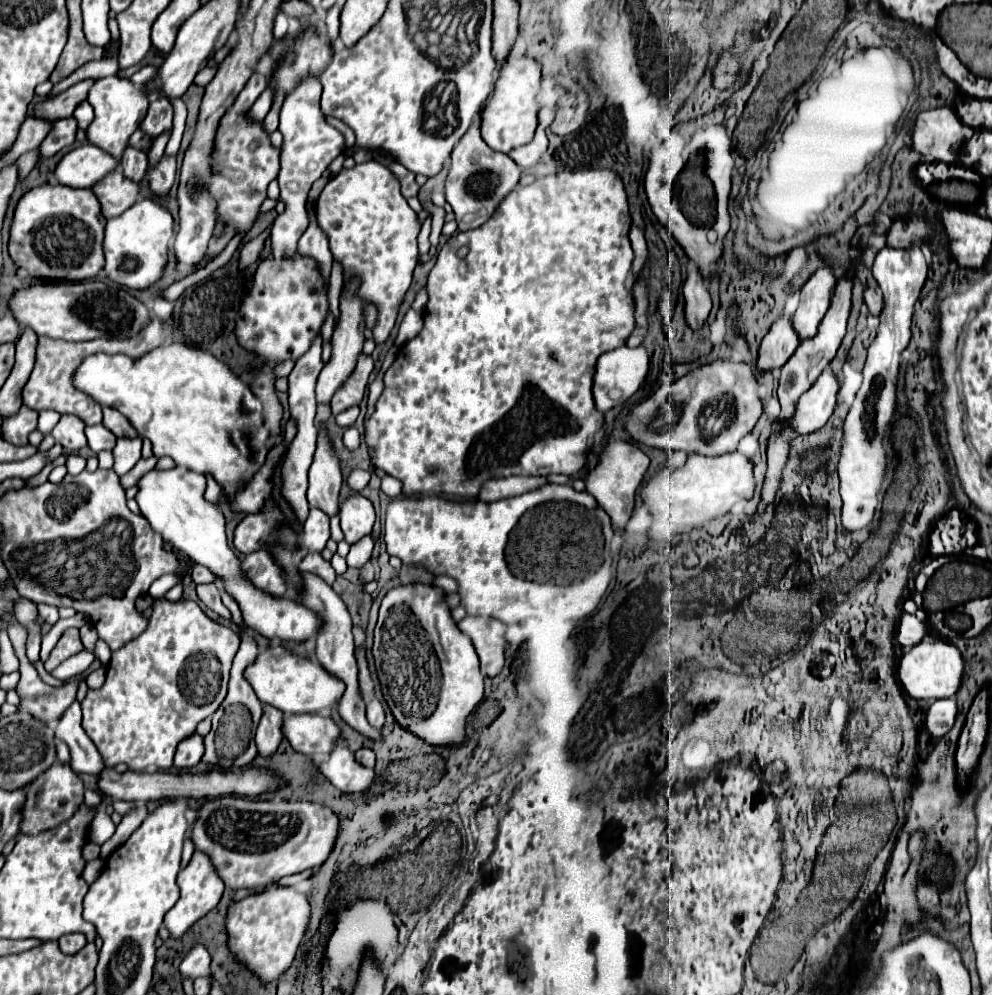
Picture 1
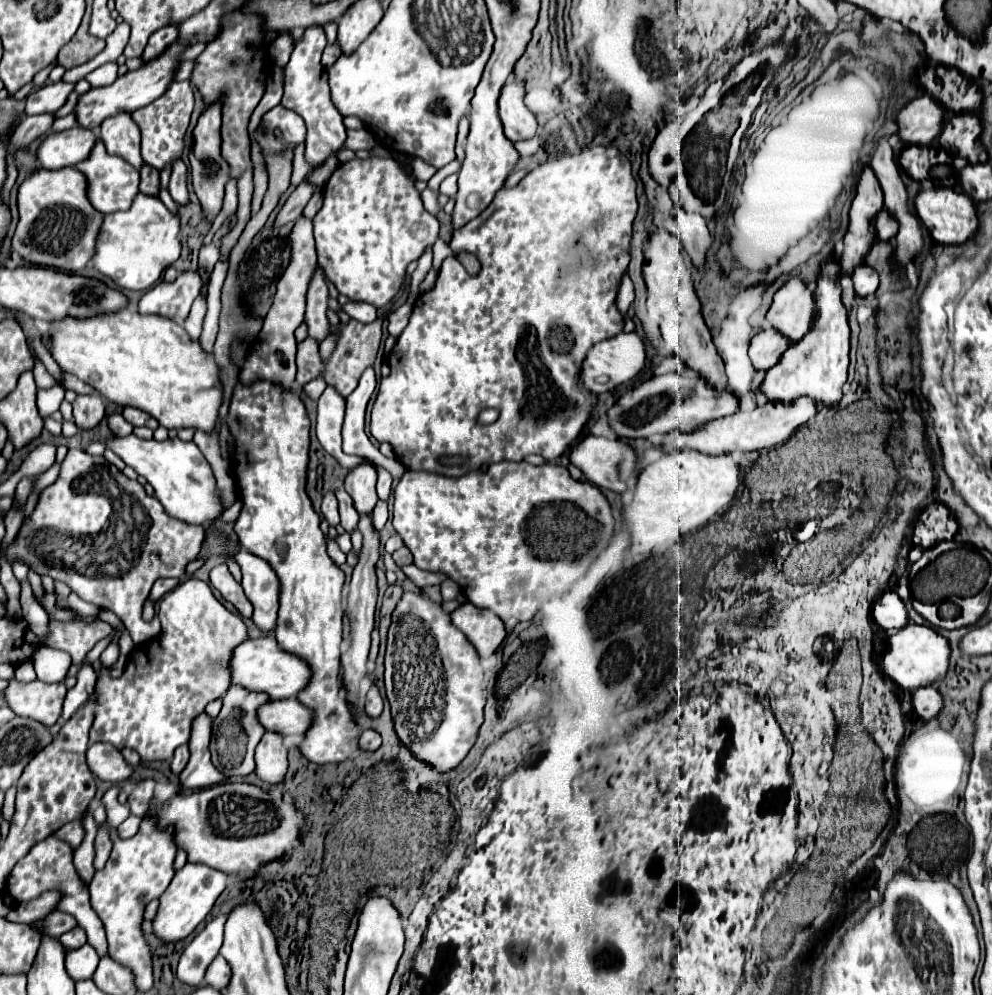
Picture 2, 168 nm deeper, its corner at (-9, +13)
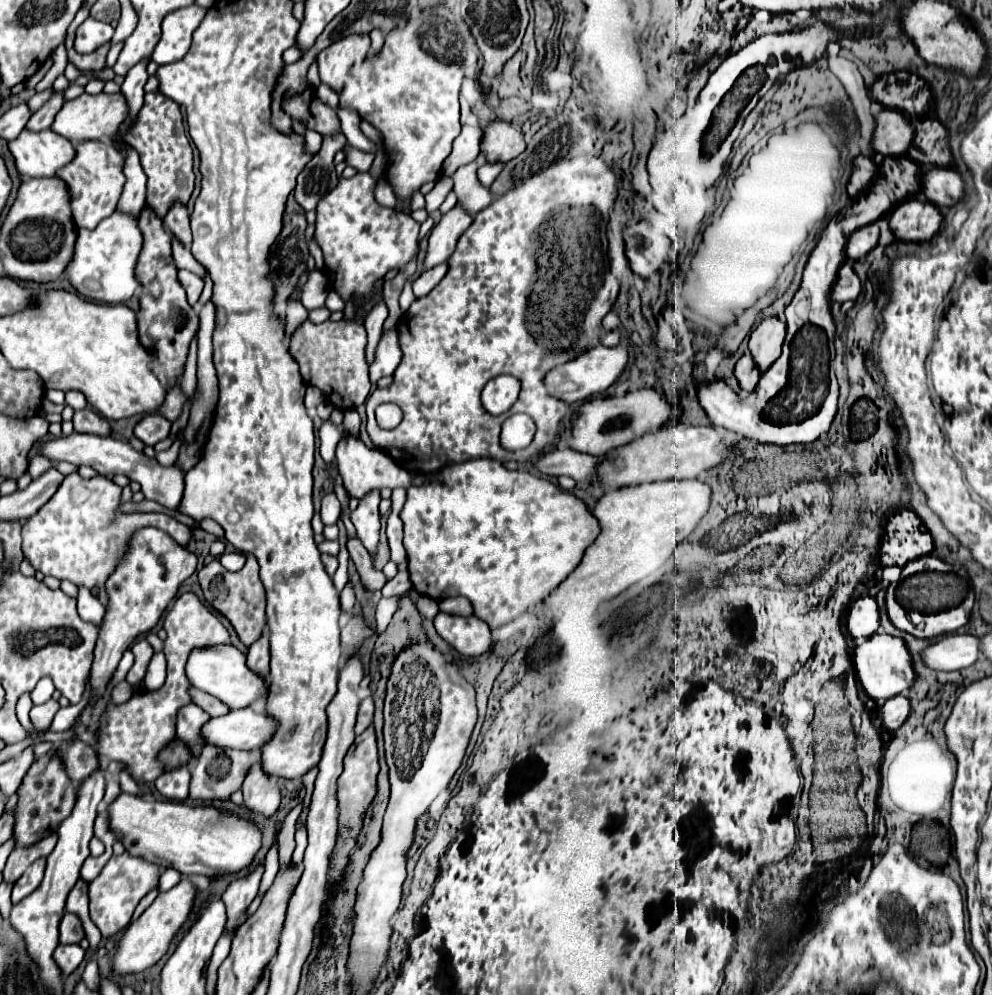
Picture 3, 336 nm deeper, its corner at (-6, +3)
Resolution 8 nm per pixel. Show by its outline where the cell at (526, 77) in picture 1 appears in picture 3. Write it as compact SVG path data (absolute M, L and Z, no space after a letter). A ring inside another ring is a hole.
M495 121L483 131L481 139L481 157L487 163L507 163L525 151L525 139L519 129L511 123Z

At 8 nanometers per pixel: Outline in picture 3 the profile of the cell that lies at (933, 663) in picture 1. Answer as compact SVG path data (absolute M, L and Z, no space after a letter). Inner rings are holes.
M875 633L875 637L869 637L867 641L859 643L851 651L853 657L853 669L857 673L859 685L865 689L865 693L875 701L887 701L899 693L905 693L911 689L915 681L915 671L911 667L911 657L907 651L907 645L899 637L891 637L887 633Z

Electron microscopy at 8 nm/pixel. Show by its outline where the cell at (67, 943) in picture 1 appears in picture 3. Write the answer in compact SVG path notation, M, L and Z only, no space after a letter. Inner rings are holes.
M57 945L55 953L53 953L53 959L63 977L71 975L79 967L83 957L85 957L85 951L79 945Z

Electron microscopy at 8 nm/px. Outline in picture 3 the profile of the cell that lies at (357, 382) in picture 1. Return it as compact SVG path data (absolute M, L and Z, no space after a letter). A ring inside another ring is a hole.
M309 319L303 321L291 335L291 353L301 367L301 377L305 383L319 387L325 397L337 409L357 409L365 403L371 383L369 383L369 365L365 359L367 333L361 319L341 319L341 321L323 321L319 325Z

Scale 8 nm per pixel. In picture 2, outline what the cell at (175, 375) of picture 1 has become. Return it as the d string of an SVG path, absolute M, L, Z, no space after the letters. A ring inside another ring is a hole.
M124 307L112 315L54 321L50 335L50 353L56 363L92 385L108 401L142 409L166 429L190 427L214 433L222 405L220 367L214 355L206 353L200 341L192 339L176 321L140 315Z

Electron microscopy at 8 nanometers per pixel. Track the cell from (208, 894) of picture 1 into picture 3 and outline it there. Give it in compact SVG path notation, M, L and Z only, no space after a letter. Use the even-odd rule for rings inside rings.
M179 881L173 889L159 893L157 899L143 911L143 915L135 921L131 921L117 941L117 951L111 959L111 971L113 975L127 975L127 973L141 973L155 965L167 951L173 937L183 929L183 925L189 921L189 913L193 907L195 897L195 885L189 881Z

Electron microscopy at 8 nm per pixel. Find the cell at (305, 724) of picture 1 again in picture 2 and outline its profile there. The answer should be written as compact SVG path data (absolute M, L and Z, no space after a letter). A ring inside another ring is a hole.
M282 699L262 705L258 719L268 731L276 731L284 737L304 737L314 719L314 711L298 703L298 699Z

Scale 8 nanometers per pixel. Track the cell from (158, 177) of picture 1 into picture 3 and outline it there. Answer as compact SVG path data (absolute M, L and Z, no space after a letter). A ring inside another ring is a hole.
M173 205L173 209L165 215L163 225L173 233L173 237L183 243L185 247L191 247L191 229L189 229L189 213L183 205Z

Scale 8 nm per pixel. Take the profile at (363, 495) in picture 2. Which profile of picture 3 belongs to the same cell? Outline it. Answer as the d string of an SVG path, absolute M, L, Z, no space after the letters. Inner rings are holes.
M347 433L341 435L341 441L337 443L337 451L335 451L337 463L339 463L339 475L343 477L343 485L349 491L351 497L361 499L365 493L369 493L371 489L397 487L408 488L411 485L411 473L403 467L399 467L387 453L379 451L379 449L369 449L363 445L361 437L351 437Z

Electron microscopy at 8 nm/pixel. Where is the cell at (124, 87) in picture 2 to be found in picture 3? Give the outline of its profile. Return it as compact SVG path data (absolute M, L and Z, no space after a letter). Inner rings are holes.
M99 93L99 95L79 95L73 101L67 101L63 105L63 109L57 113L51 129L57 135L63 135L65 139L69 139L71 143L81 143L87 139L103 139L109 141L115 137L115 133L119 131L121 123L127 117L127 103L123 99L121 93L117 95L107 95L107 93Z

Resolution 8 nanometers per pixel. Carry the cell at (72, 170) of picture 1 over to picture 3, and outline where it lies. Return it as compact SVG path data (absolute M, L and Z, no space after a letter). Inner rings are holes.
M23 129L21 135L9 141L9 151L15 157L15 169L25 177L53 177L57 169L73 161L75 149L65 137L47 131Z

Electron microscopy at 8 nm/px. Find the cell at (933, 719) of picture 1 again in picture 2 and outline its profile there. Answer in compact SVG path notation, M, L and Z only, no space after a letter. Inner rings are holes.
M934 685L916 689L916 691L912 693L912 697L914 697L914 699L912 699L914 711L916 711L922 719L926 719L926 721L934 719L934 717L942 711L942 693L940 693Z

